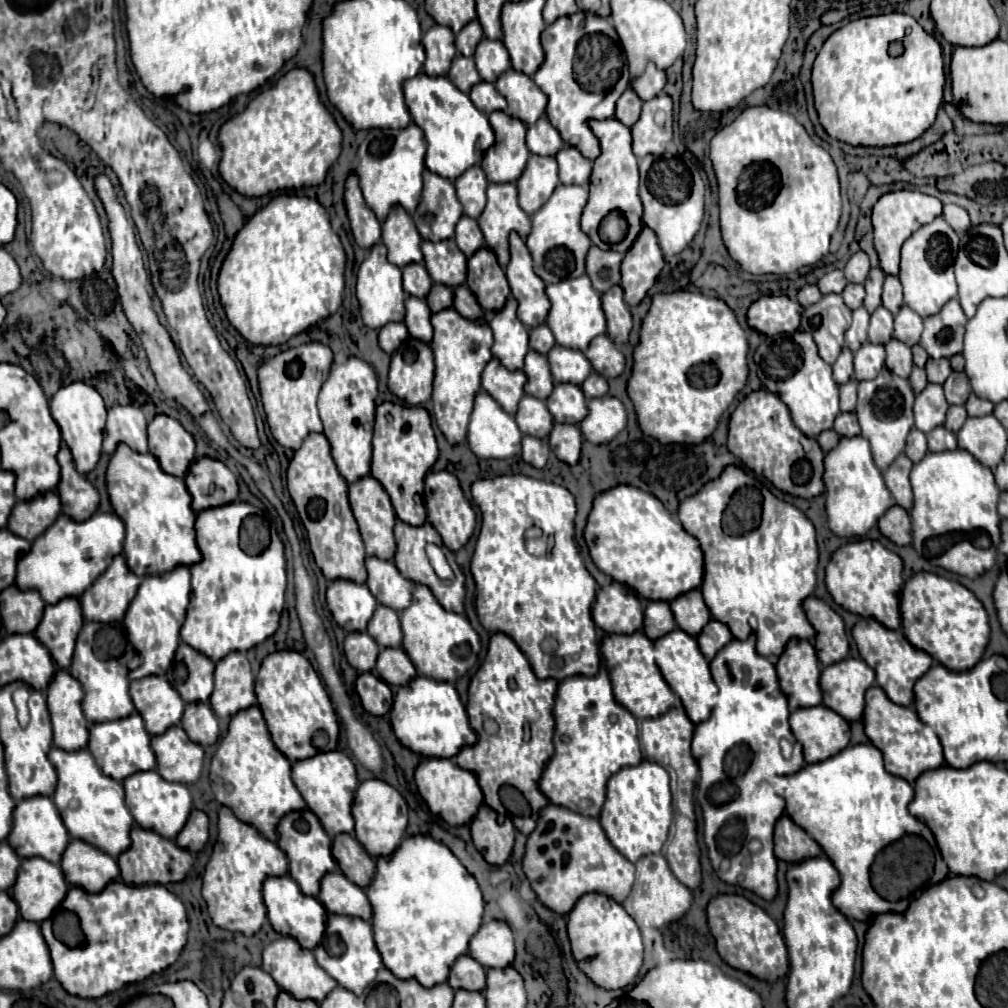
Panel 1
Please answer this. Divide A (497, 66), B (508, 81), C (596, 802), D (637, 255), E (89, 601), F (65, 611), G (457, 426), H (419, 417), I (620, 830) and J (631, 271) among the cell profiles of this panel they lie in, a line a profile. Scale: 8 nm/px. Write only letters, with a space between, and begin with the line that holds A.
A
B
C
D J
E
F
G
H
I

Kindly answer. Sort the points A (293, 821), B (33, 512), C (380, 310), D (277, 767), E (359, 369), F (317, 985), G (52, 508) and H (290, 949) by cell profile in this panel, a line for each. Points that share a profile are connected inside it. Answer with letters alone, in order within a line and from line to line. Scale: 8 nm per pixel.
A
B G
C
D
E
F H

